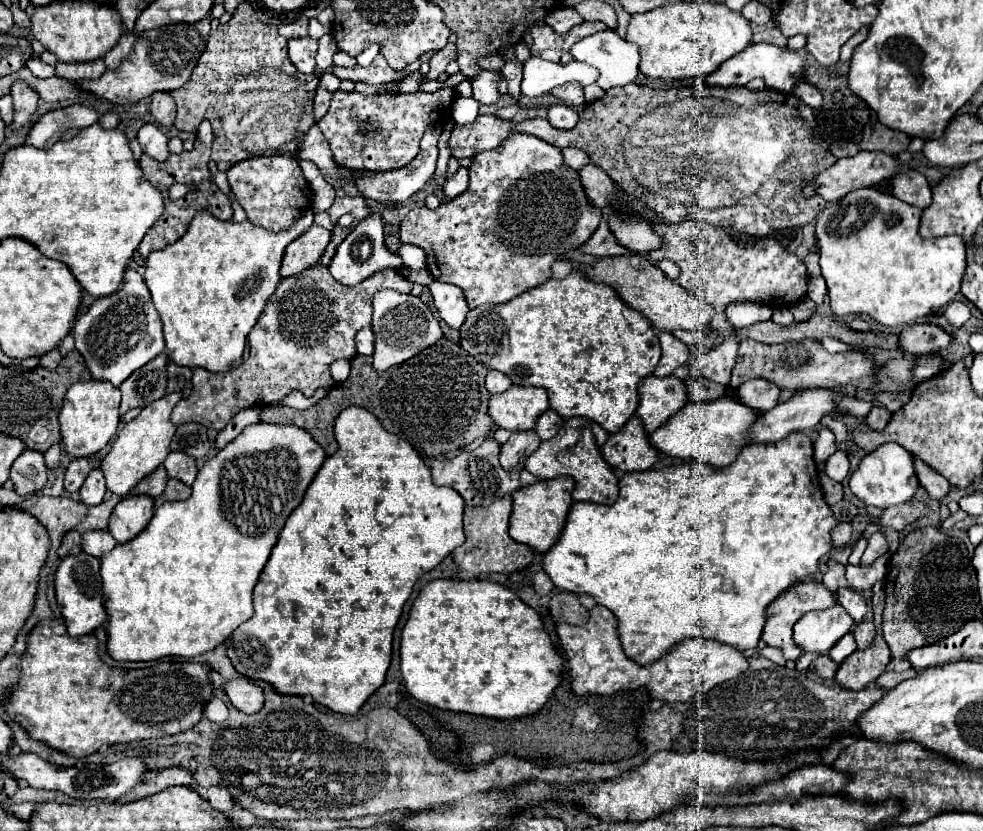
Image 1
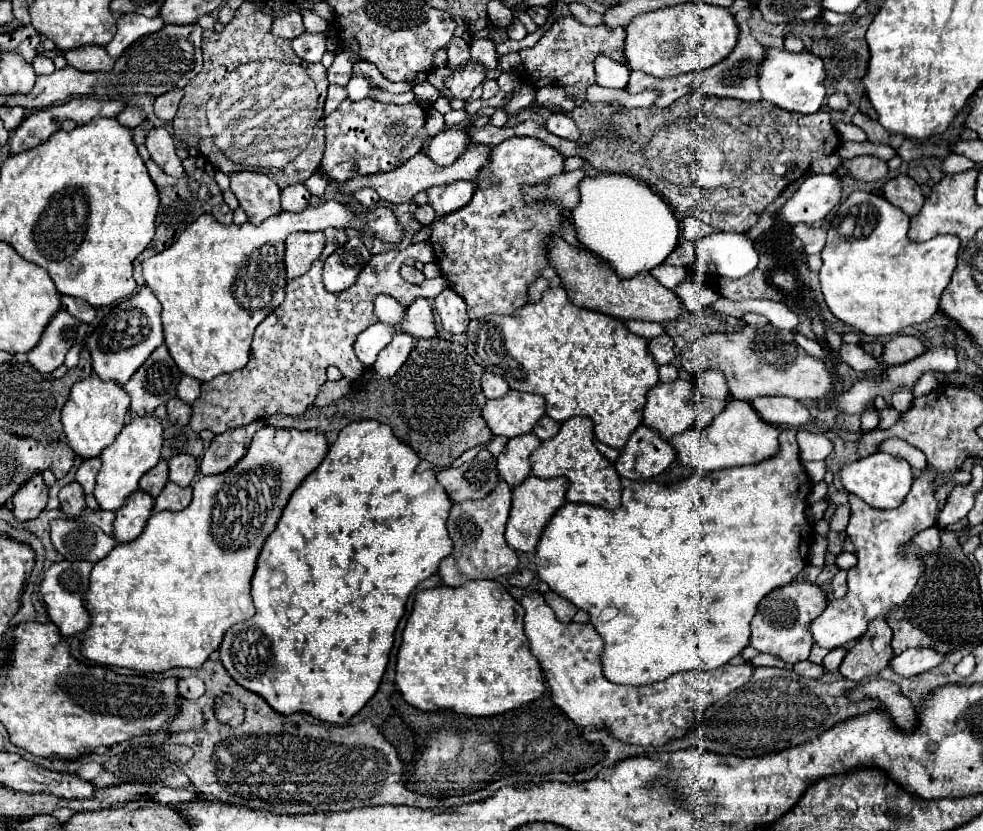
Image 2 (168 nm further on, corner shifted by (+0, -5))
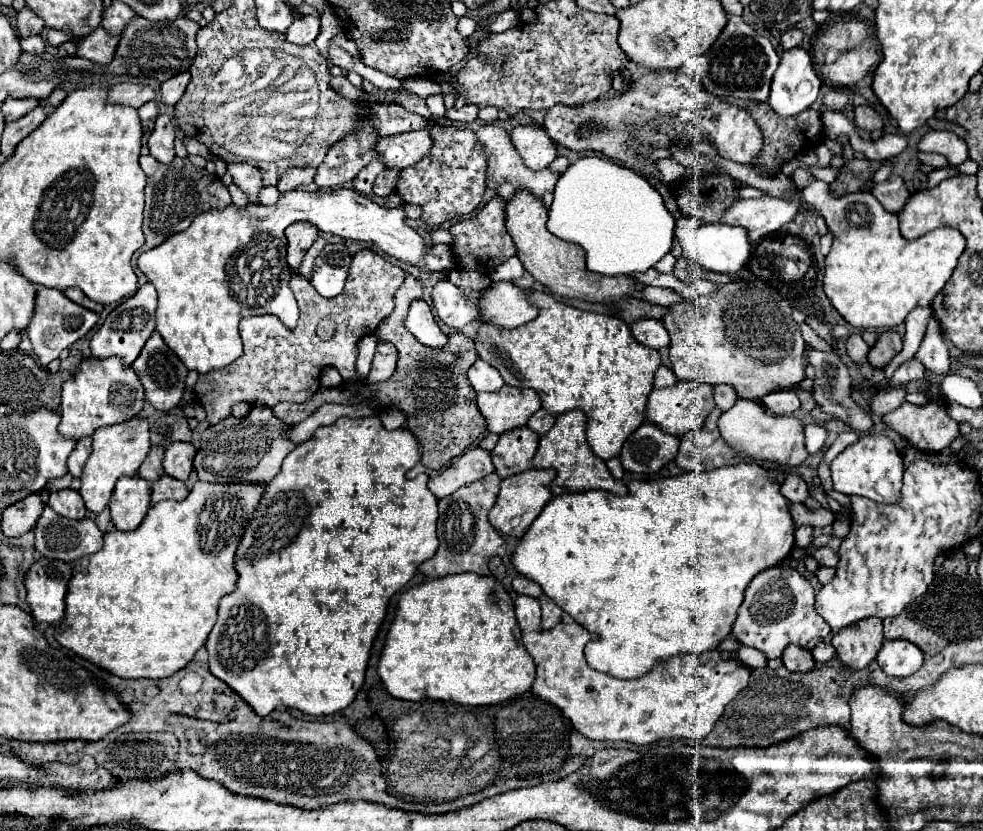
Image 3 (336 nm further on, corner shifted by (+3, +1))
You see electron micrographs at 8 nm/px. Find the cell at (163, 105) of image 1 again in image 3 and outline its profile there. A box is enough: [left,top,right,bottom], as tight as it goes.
[161,72,191,106]

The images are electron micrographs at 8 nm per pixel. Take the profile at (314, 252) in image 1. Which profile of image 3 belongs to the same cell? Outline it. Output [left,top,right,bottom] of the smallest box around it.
[285,222,319,272]

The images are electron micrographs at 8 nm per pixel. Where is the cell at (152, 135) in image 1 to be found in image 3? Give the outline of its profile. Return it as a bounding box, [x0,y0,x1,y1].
[147,114,175,164]

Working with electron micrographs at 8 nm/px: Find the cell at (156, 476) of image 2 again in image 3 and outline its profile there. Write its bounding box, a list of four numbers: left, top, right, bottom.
[139,446,165,484]

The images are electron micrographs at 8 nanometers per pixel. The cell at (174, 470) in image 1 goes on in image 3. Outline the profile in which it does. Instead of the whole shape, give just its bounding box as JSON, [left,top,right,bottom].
[163,442,195,480]

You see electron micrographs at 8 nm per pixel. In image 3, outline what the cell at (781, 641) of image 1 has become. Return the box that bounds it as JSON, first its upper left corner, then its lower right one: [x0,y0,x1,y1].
[731,566,831,658]

